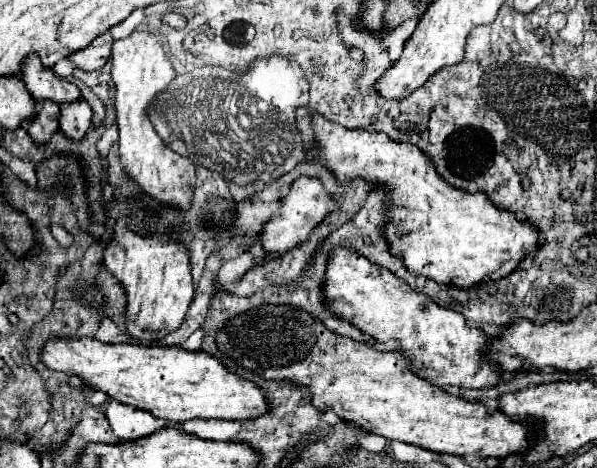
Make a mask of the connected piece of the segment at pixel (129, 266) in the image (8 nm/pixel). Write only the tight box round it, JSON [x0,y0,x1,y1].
[103,221,193,341]

